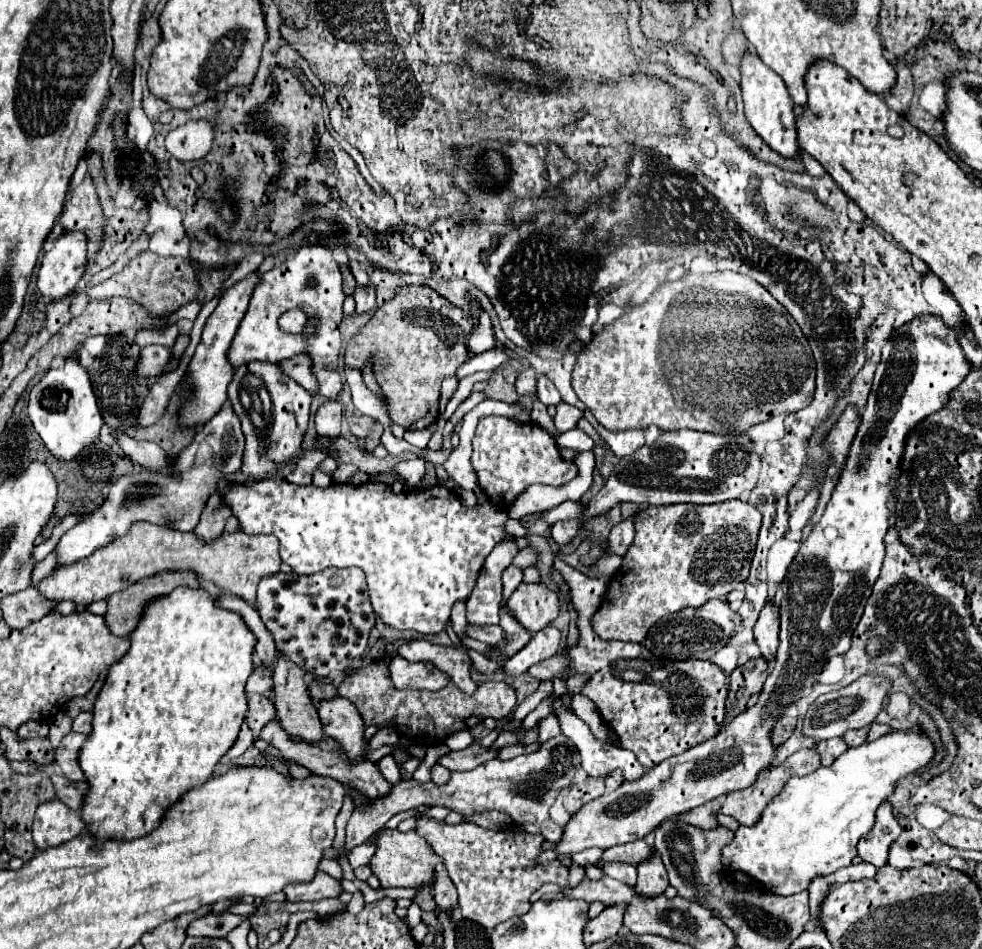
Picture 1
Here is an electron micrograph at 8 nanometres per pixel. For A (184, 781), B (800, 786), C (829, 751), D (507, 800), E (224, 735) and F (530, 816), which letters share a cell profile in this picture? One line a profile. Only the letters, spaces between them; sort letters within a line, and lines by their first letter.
A E
B
C
D F

